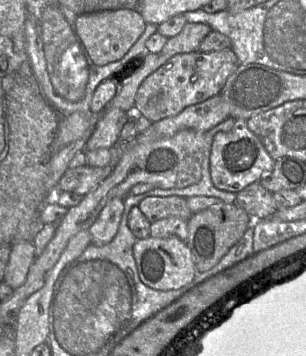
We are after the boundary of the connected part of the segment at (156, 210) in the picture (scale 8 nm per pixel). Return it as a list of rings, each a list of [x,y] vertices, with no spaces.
[[[178,195],[147,197],[138,206],[151,223],[167,217],[179,217],[188,221],[193,215],[187,198]]]

